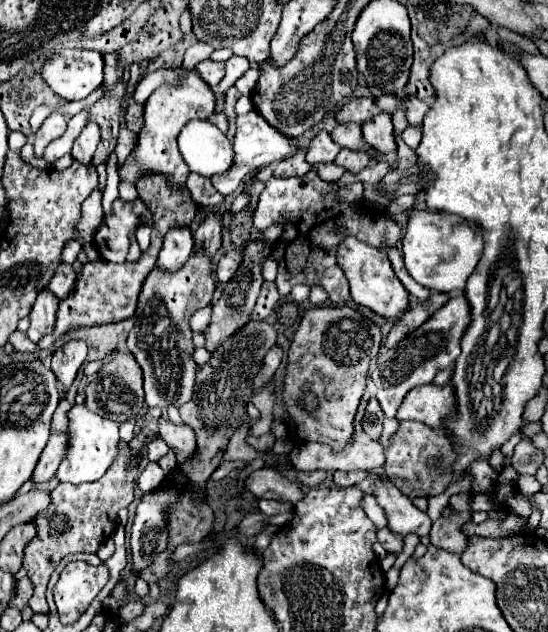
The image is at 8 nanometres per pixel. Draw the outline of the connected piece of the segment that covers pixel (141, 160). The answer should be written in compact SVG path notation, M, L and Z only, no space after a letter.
M180 70L180 74L184 76L184 82L180 88L160 86L154 90L154 94L144 104L144 126L136 138L136 148L130 152L126 162L120 166L120 172L118 172L120 180L136 184L140 176L164 174L164 176L168 176L170 186L180 186L180 188L186 186L190 172L178 152L176 136L184 128L184 124L188 124L190 120L208 120L210 114L214 112L216 96L208 88L208 84L204 84L200 80L200 76L196 76L194 70L192 72Z

